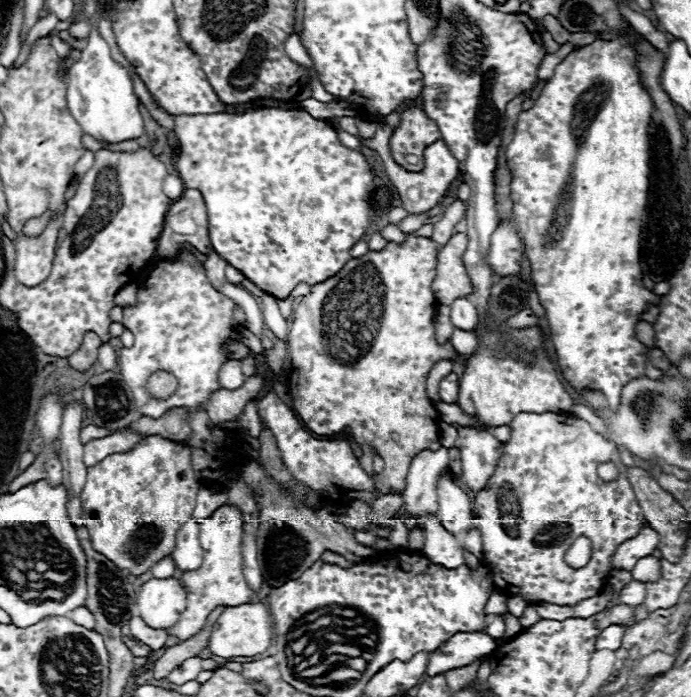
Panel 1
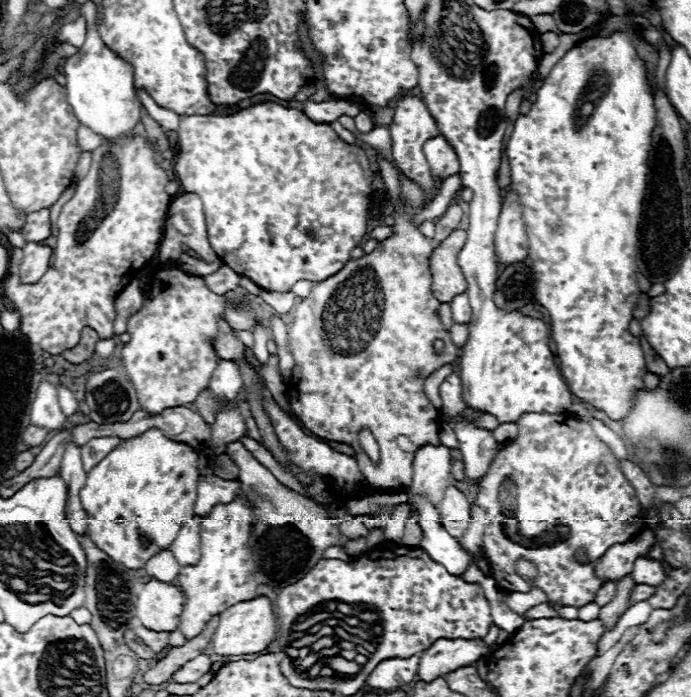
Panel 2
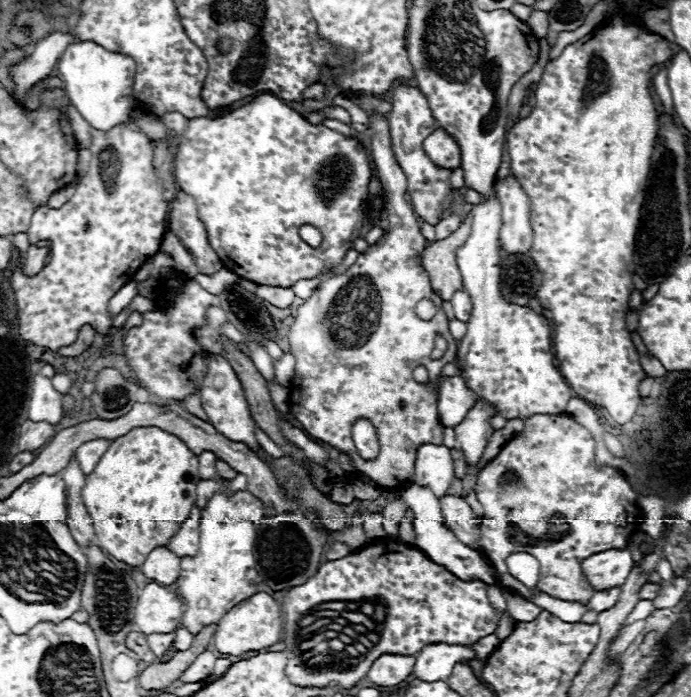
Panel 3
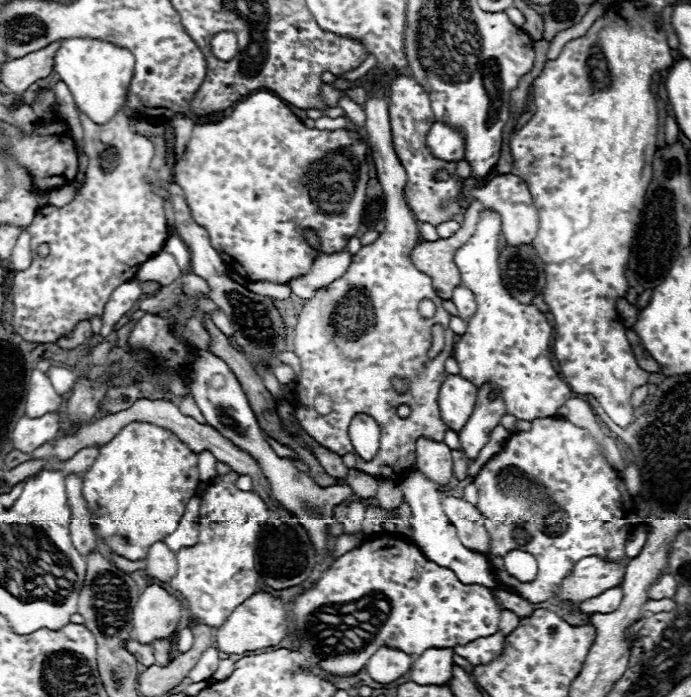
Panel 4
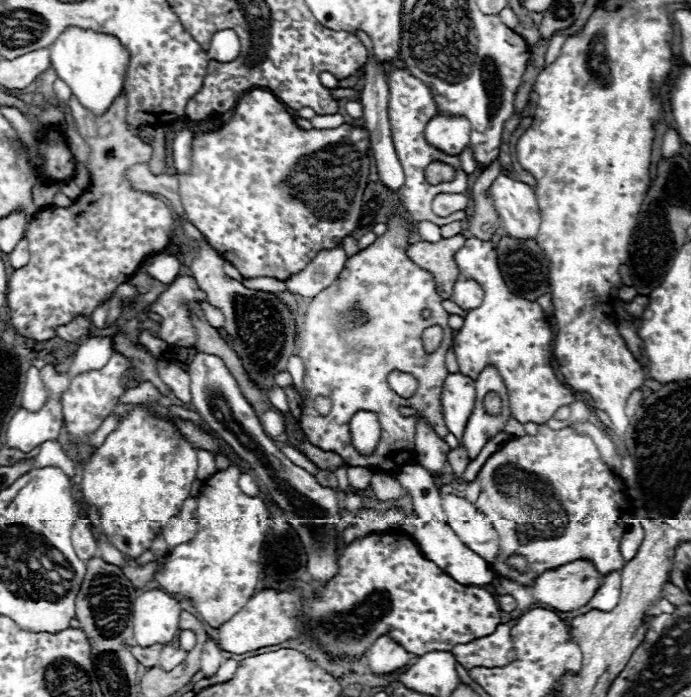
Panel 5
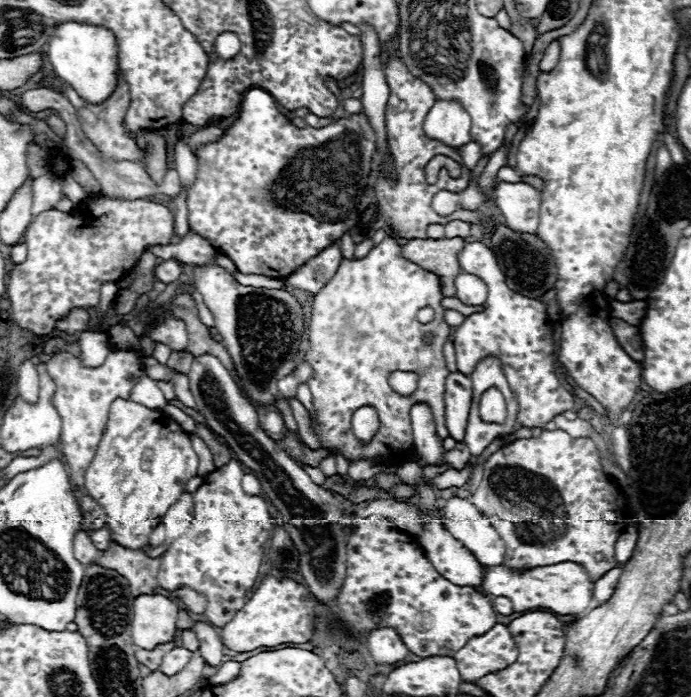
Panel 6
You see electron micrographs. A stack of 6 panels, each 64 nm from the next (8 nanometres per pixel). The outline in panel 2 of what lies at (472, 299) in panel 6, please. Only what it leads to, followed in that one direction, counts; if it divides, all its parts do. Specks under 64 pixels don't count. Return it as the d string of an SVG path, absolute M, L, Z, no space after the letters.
M458 294L452 302L450 302L450 308L452 308L452 320L456 324L470 324L472 320L472 306L468 302L468 294Z

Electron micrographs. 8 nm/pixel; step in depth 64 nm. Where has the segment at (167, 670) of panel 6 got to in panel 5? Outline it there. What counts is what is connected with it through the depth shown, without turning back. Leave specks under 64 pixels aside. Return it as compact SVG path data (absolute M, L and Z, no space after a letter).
M164 646L162 652L160 652L160 660L158 660L158 666L162 670L172 670L178 662L182 662L182 658L186 656L184 650L178 650L174 646Z

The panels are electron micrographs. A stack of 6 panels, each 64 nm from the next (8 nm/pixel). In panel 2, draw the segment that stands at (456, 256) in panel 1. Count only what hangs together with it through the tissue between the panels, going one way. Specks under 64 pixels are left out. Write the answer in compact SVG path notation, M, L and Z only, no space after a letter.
M456 230L456 232L452 232L452 234L440 244L440 246L434 250L434 254L430 256L430 270L432 270L432 274L434 274L434 278L432 278L432 294L434 294L434 298L438 298L440 302L450 302L454 296L464 294L466 288L468 288L466 278L464 278L464 274L462 274L462 270L460 270L460 266L458 266L458 252L462 250L464 244L466 244L466 232L464 232L464 230Z

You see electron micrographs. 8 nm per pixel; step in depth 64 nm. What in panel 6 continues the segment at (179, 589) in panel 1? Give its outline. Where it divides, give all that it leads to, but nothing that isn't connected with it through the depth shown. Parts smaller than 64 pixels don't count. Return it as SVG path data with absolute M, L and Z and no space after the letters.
M140 594L134 600L132 640L144 650L170 642L176 636L178 604L162 594Z

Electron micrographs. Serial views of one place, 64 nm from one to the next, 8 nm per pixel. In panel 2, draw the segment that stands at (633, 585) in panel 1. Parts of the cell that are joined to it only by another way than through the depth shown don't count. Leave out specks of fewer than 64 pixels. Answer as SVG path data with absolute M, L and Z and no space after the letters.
M636 584L636 586L632 588L632 594L630 594L630 600L628 600L628 606L634 606L636 602L648 600L652 592L654 592L652 586L648 586L648 584Z

